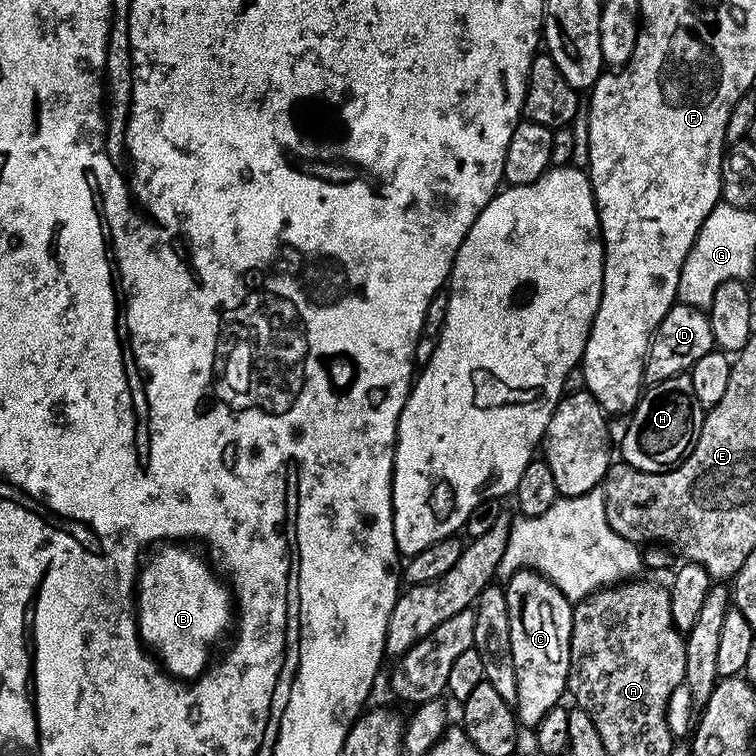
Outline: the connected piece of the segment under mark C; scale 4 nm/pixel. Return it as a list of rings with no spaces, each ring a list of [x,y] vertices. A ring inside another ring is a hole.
[[[528,568],[507,577],[504,593],[510,610],[510,650],[514,654],[514,670],[518,678],[514,711],[523,727],[525,724],[528,730],[535,730],[542,718],[546,718],[546,714],[550,714],[550,710],[566,696],[574,604],[541,572],[532,572]]]

